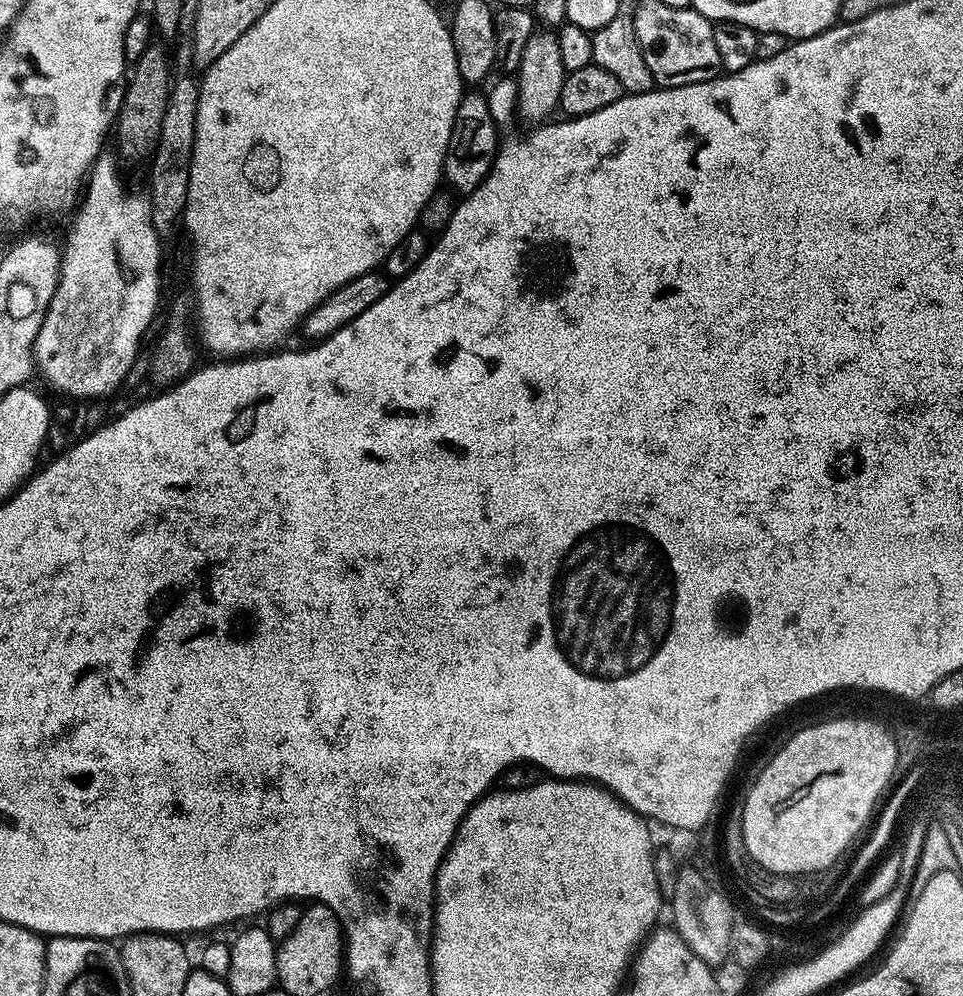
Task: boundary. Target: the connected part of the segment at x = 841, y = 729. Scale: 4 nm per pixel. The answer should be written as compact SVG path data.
M824 724L824 728L812 728L812 732L804 732L804 736L796 736L796 740L790 737L781 744L781 748L769 758L768 765L757 774L756 781L753 782L752 789L748 792L748 797L742 800L741 822L744 831L744 845L748 853L766 870L800 878L805 874L831 869L831 864L851 846L852 839L863 830L864 823L868 819L870 819L869 821L873 819L874 813L885 795L884 787L888 783L890 783L889 785L893 783L892 775L898 772L898 767L892 763L892 740L888 740L888 736L884 736L884 732L880 732L880 728L876 728L872 724Z

